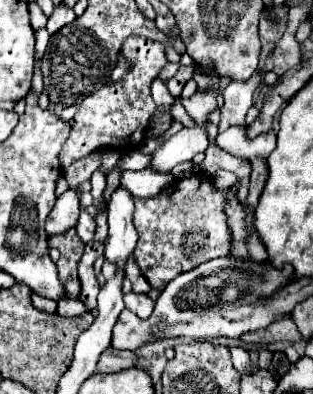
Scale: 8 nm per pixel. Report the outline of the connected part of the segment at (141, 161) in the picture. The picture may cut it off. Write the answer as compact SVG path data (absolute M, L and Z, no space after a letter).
M134 150L130 156L126 156L120 162L120 168L122 170L142 170L142 168L150 166L150 162L152 162L152 156L150 154L142 154L140 150Z

